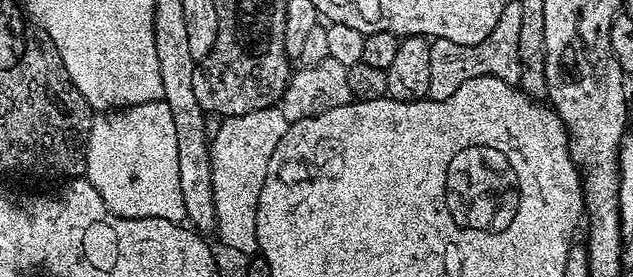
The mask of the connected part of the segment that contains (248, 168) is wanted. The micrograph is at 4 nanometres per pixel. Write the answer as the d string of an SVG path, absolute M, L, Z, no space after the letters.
M280 107L251 110L251 114L226 116L211 136L211 186L215 198L216 239L219 238L233 252L249 258L257 252L255 218L259 198L263 194L263 182L267 178L267 165L275 146L287 134L290 121L283 118Z

